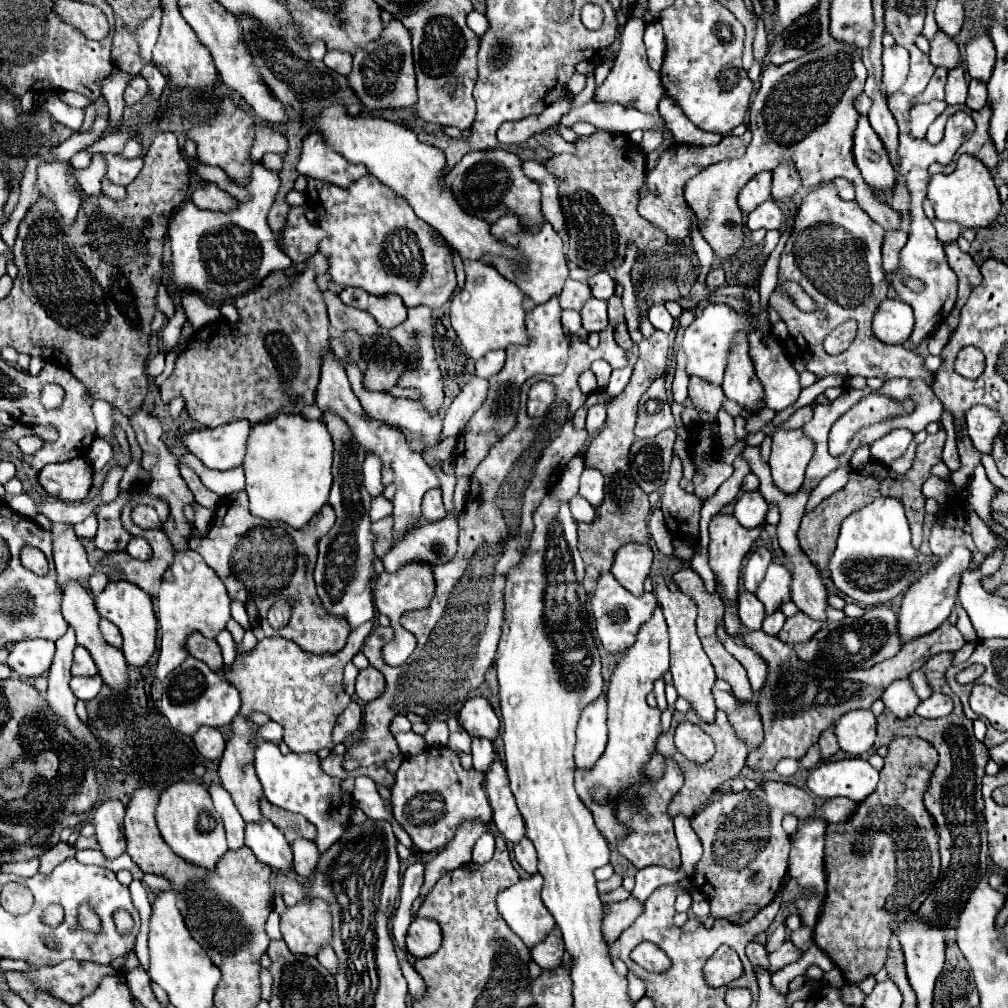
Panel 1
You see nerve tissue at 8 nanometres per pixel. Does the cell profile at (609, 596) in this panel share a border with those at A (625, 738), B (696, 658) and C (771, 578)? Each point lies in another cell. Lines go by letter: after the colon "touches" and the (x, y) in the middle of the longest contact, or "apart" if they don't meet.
A: touches (637, 631)
B: touches (655, 596)
C: apart

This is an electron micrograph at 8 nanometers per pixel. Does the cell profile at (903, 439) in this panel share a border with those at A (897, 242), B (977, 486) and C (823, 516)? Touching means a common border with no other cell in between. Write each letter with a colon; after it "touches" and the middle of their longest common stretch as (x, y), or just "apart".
A: apart
B: apart
C: touches (879, 462)

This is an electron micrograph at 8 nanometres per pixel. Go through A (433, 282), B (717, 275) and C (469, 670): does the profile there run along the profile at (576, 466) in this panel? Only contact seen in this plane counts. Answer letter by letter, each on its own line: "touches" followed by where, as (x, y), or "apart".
A: apart
B: apart
C: touches (563, 471)

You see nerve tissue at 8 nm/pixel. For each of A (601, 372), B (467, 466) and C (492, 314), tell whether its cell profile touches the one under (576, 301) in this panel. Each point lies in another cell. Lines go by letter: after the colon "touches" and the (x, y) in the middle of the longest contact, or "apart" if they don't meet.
A: apart
B: touches (559, 303)
C: apart

